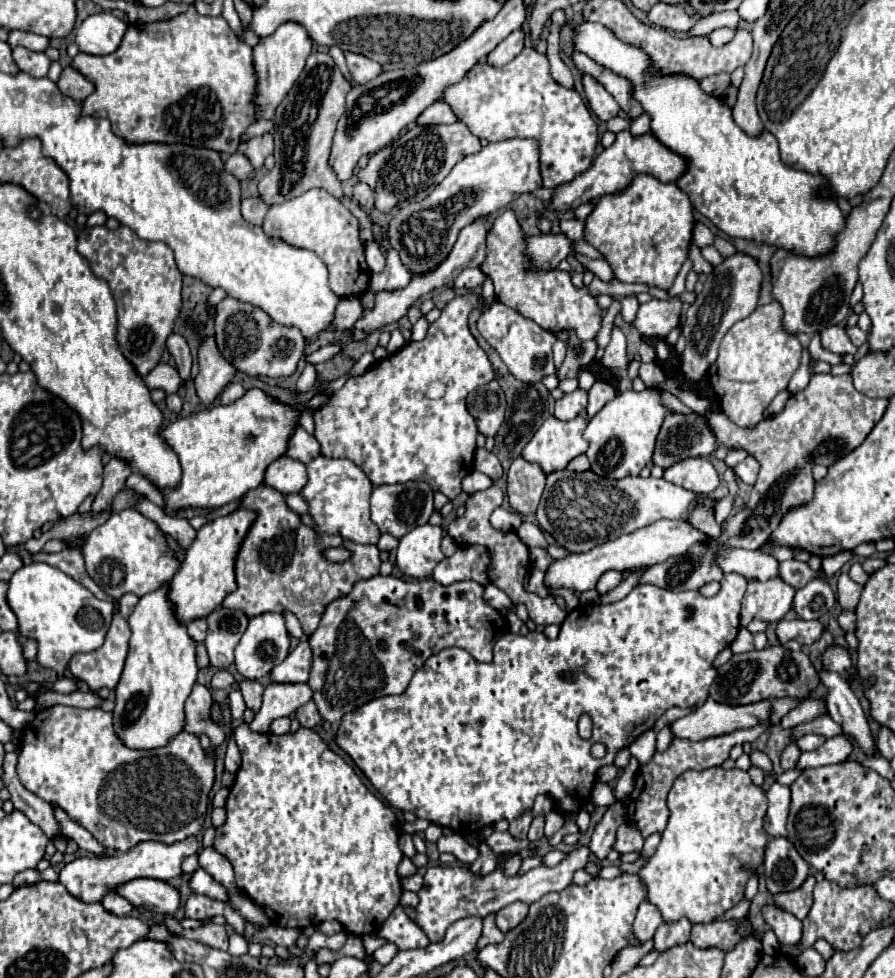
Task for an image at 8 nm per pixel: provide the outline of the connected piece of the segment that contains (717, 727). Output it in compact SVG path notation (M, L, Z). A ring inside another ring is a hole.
M709 698L701 708L695 708L691 714L673 722L671 732L675 738L699 742L705 738L735 732L739 728L751 728L769 718L769 708L771 700L741 708L729 708L727 704L717 704L713 698Z

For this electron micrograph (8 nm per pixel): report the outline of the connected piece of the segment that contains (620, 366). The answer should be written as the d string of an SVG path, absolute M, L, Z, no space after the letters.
M613 328L613 336L611 336L611 342L607 344L605 348L605 356L607 358L601 358L601 364L607 368L607 370L625 370L629 368L629 358L625 358L625 336L619 328Z

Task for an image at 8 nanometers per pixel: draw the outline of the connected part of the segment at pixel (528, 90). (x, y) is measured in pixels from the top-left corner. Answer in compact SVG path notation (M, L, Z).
M523 48L509 64L495 68L477 62L461 82L443 90L441 102L447 102L457 120L477 138L499 142L507 138L533 138L539 142L539 172L543 188L555 188L569 182L577 172L585 172L595 158L597 124L575 90L557 84L549 74L549 60L535 48Z

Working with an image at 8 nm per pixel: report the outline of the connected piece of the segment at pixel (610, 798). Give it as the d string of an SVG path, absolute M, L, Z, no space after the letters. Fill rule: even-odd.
M597 782L593 788L593 794L591 794L591 800L595 806L611 806L615 802L615 796L613 796L613 790L609 788L609 784Z

